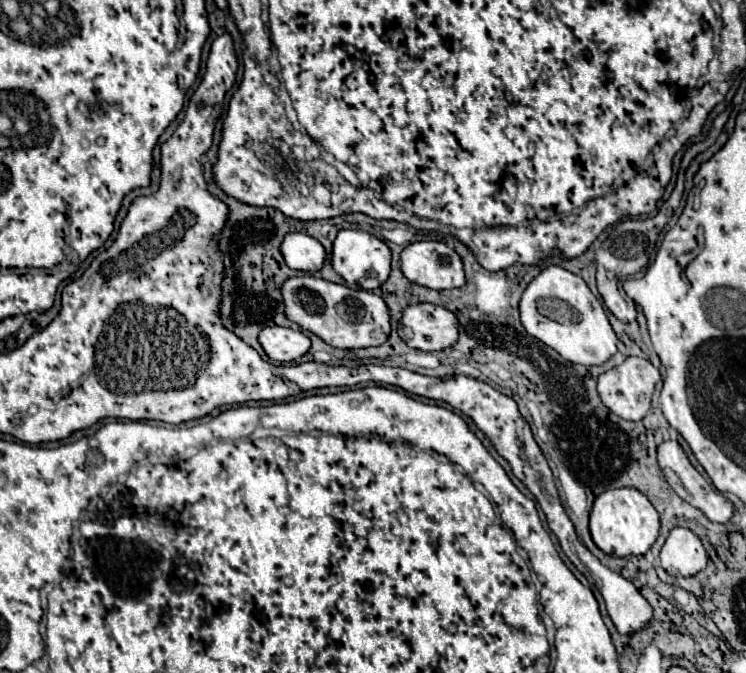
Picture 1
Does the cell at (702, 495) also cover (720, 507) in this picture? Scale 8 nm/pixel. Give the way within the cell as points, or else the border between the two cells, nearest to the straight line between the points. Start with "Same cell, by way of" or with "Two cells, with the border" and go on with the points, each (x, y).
Same cell, by way of (708, 507)

